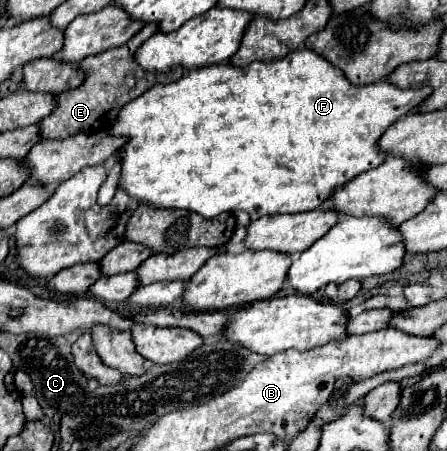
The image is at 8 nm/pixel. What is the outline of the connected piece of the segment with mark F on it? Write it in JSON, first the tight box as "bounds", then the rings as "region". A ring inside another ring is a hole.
{"bounds":[108,49,430,221],"region":[[[298,49],[292,55],[286,55],[286,59],[278,59],[276,63],[268,63],[268,65],[252,63],[252,67],[238,69],[228,63],[220,63],[220,65],[194,69],[174,83],[156,85],[156,87],[148,89],[144,95],[126,103],[126,107],[122,107],[120,113],[116,115],[114,123],[108,129],[108,135],[126,139],[126,143],[118,149],[118,159],[120,159],[120,167],[122,167],[118,189],[122,189],[130,199],[136,199],[138,203],[144,203],[144,205],[150,205],[156,209],[188,209],[206,219],[216,217],[224,211],[238,211],[238,209],[246,211],[252,221],[262,215],[288,213],[288,209],[312,211],[330,197],[332,189],[344,185],[352,177],[356,177],[372,167],[378,167],[384,161],[384,155],[378,153],[376,141],[380,139],[380,135],[386,131],[388,125],[392,125],[398,117],[410,113],[428,93],[430,93],[430,87],[398,89],[388,81],[378,81],[378,83],[360,85],[360,87],[350,85],[348,79],[344,79],[344,73],[340,69],[332,67],[326,59],[320,59],[320,55],[316,55],[314,51],[308,51],[308,49]]]}

